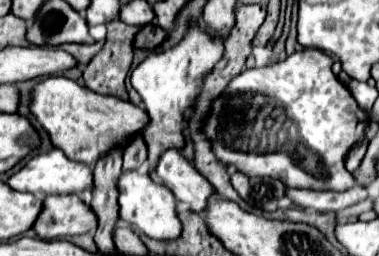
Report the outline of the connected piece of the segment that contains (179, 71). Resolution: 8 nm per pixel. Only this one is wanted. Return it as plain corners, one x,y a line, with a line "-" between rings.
202,22
194,24
186,38
174,48
164,52
150,52
150,56
132,72
132,86
142,96
142,102
146,104
146,112
150,116
150,126
146,126
142,132
148,148
150,172
154,172
160,156
168,148
182,150
186,146
184,112
194,108
194,102
202,90
204,74
208,74
224,54
222,40
208,38
208,34
200,26

